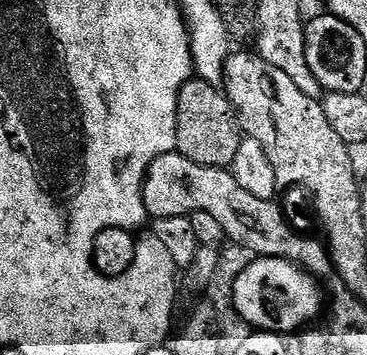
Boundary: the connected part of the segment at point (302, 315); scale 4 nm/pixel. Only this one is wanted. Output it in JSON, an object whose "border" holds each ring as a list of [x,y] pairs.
{"border":[[[257,257],[233,283],[233,307],[245,323],[258,332],[296,333],[308,328],[321,311],[321,291],[304,266],[287,259]]]}

